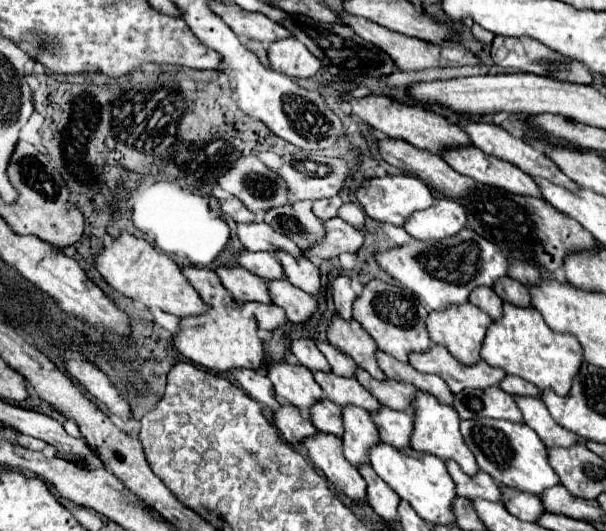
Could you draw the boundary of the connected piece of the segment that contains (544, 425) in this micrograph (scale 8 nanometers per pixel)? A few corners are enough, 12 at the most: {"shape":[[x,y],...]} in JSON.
{"shape":[[514,397],[546,447],[586,443],[556,425],[540,397]]}

